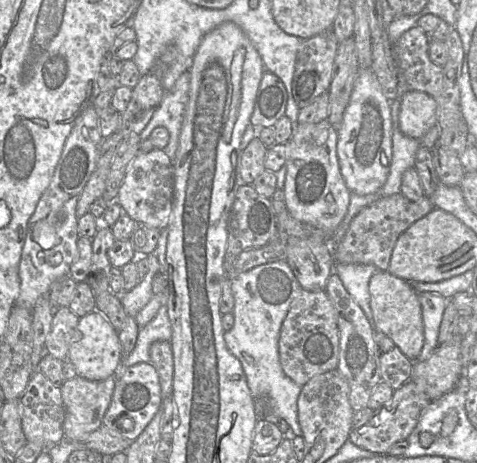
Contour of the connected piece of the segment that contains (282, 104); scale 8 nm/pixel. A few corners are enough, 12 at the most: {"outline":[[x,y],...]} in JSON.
{"outline":[[265,70],[250,124],[273,127],[285,115],[283,81]]}

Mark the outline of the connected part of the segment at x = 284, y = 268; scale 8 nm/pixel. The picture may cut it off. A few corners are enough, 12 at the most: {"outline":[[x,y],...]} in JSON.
{"outline":[[285,260],[231,280],[224,332],[255,400],[302,436],[302,386],[280,364],[281,325],[302,288]]}

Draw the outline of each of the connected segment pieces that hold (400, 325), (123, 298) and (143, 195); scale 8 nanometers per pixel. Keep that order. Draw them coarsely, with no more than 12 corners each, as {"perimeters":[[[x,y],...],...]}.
{"perimeters":[[[387,270],[368,290],[375,330],[416,361],[424,343],[421,304]],[[155,254],[148,272],[130,291],[117,295],[128,316],[136,317],[154,295],[160,272]],[[139,152],[117,200],[136,223],[167,229],[173,161]]]}

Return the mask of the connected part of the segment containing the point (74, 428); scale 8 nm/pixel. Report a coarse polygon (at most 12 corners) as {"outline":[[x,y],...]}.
{"outline":[[121,364],[103,381],[76,376],[60,389],[64,439],[102,425]]}

